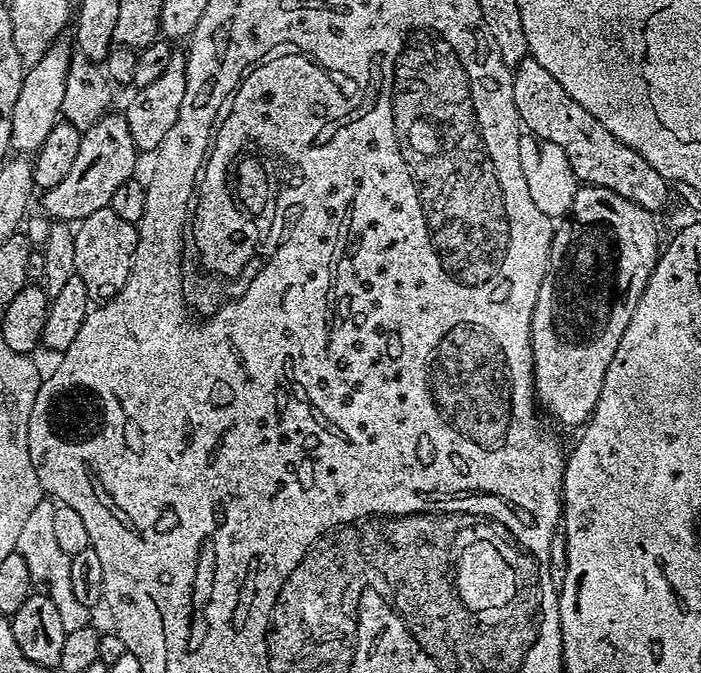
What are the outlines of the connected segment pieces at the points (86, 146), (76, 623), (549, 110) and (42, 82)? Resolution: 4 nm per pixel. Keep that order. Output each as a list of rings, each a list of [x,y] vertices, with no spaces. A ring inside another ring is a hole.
[[[108,112],[81,133],[78,155],[70,171],[58,186],[47,189],[41,196],[41,209],[58,222],[79,222],[94,211],[111,205],[113,196],[123,182],[135,177],[140,152],[136,146],[125,115]]]
[[[42,498],[38,502],[38,506],[34,506],[34,510],[26,518],[25,525],[22,526],[20,537],[16,543],[16,551],[20,552],[26,558],[26,566],[30,566],[30,578],[33,585],[40,584],[43,591],[50,598],[50,602],[54,602],[54,606],[58,609],[58,614],[62,617],[62,626],[66,631],[82,630],[82,626],[90,623],[90,610],[86,606],[82,606],[82,602],[78,602],[78,598],[74,595],[74,590],[70,583],[70,562],[72,558],[66,554],[66,550],[61,550],[56,541],[54,531],[54,510],[57,501],[52,498]]]
[[[531,58],[523,60],[513,71],[512,85],[514,106],[520,115],[521,125],[538,139],[557,143],[565,151],[581,185],[593,184],[614,190],[614,194],[630,198],[630,202],[648,212],[659,213],[659,208],[668,200],[668,192],[670,196],[669,181],[658,174],[642,154],[618,142],[618,138],[614,138],[614,134],[610,134],[594,114],[582,110],[582,106],[578,106],[562,86],[558,86],[558,78],[554,78],[550,70],[538,66],[538,62]]]
[[[51,44],[36,64],[27,65],[22,90],[18,90],[18,99],[14,102],[12,147],[17,153],[35,154],[42,142],[46,142],[46,134],[50,134],[61,119],[66,98],[66,78],[74,59],[73,45],[68,44]]]

